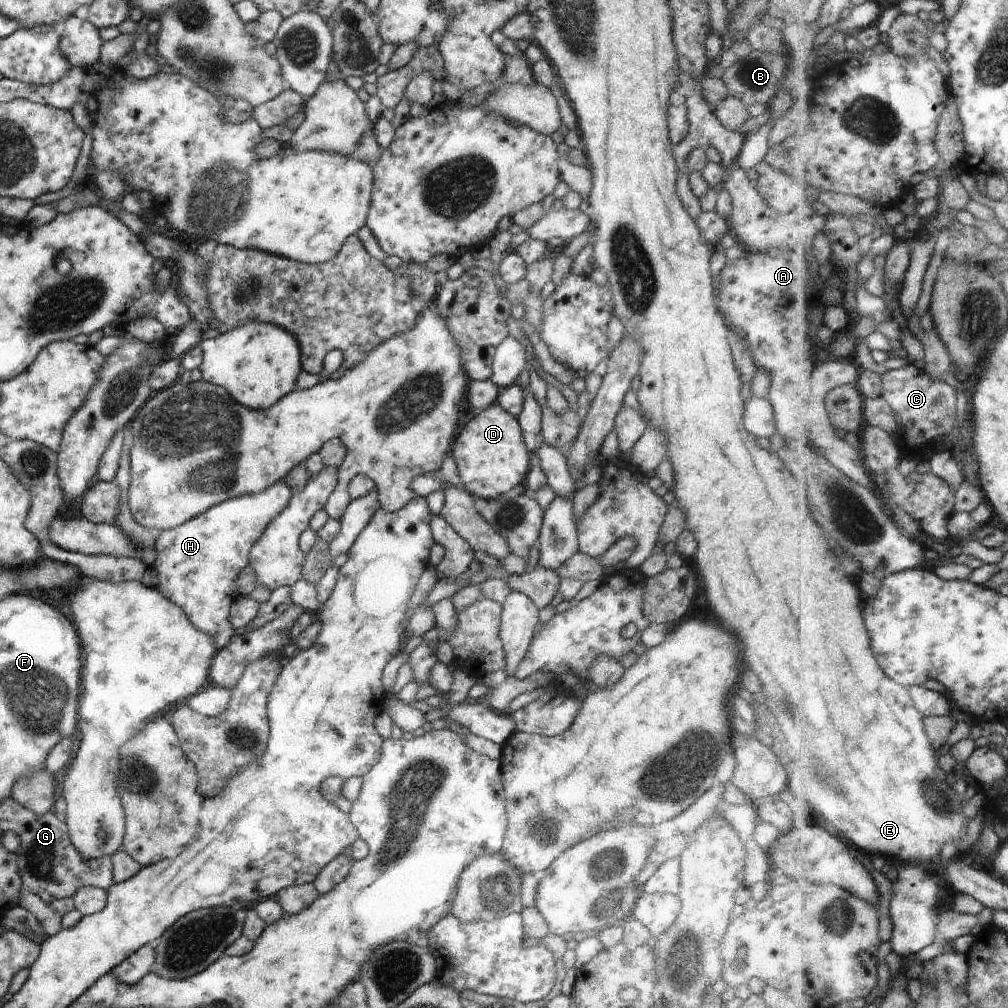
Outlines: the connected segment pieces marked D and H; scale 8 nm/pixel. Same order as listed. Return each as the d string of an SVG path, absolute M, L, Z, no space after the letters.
M497 402L472 418L452 442L452 454L460 476L460 487L474 497L494 500L506 491L525 485L526 475L533 466L533 457L523 439L519 420Z
M277 482L268 490L257 495L236 497L210 507L202 514L191 518L180 526L162 531L155 540L156 558L152 568L156 570L158 589L167 599L184 609L188 620L204 634L214 639L217 650L228 646L238 630L230 622L230 605L240 596L236 578L242 568L249 564L249 552L253 544L262 536L263 530L290 504L293 492L284 482Z

